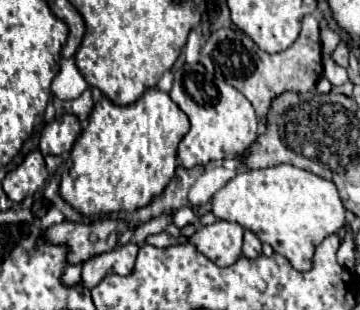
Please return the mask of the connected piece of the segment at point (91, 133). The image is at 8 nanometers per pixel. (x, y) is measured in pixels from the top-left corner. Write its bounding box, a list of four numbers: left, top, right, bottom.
[59,88,189,216]

